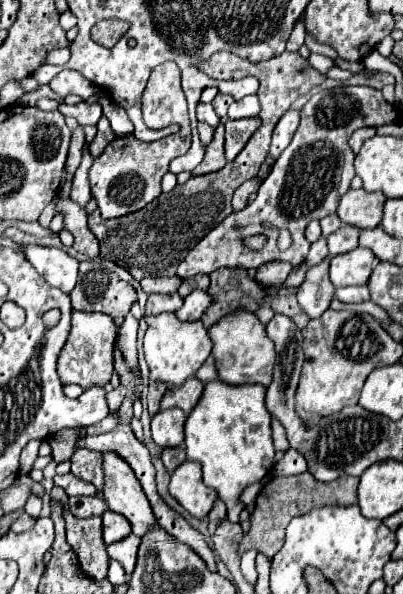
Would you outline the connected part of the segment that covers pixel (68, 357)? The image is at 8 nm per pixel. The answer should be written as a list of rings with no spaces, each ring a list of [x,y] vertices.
[[[73,312],[71,334],[61,350],[57,372],[63,384],[79,384],[81,388],[105,386],[113,376],[113,342],[115,342],[115,326],[111,316],[107,314],[89,314],[89,312]]]

